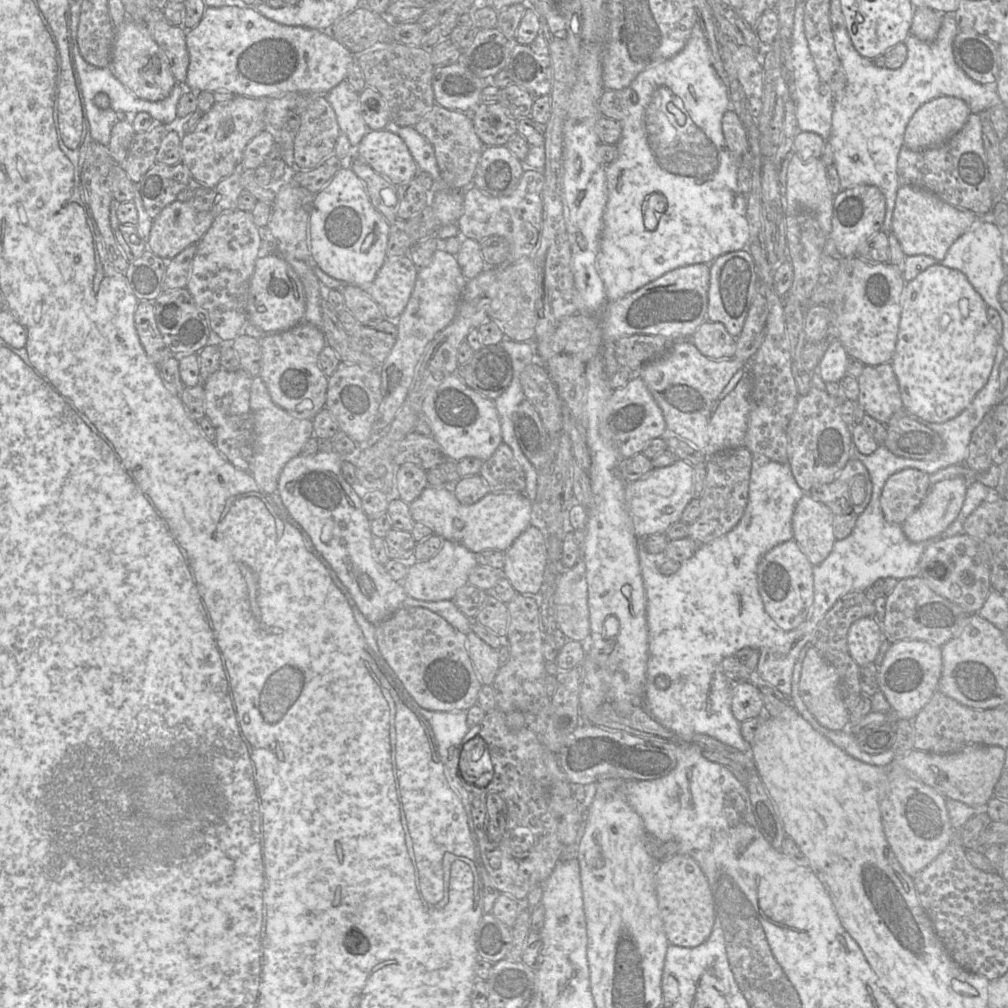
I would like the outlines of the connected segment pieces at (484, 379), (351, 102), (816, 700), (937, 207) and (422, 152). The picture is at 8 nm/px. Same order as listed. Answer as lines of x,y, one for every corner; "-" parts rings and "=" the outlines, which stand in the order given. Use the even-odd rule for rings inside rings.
499,344
483,346
467,363
459,365
457,375
471,389
495,400
512,381
512,361
=
344,80
325,96
335,111
340,131
347,135
354,153
364,135
371,130
361,115
360,95
=
813,645
807,650
802,663
799,693
810,713
822,726
834,731
846,730
849,727
850,713
841,697
839,674
=
900,185
892,217
892,232
906,256
927,255
941,262
952,244
983,219
989,218
957,208
925,188
=
390,120
384,129
402,138
417,163
419,171
428,172
432,176
434,189
447,188
441,179
433,146
417,132
414,126
399,126

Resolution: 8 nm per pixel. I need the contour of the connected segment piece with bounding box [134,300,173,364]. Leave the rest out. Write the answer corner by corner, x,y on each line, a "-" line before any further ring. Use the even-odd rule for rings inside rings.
139,301
134,314
134,321
140,343
147,357
154,364
159,364
173,355
157,327
153,302

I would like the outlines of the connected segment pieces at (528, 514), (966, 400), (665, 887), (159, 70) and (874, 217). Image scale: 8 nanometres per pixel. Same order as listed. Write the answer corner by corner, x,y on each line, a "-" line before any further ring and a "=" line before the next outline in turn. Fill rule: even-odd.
452,485
427,486
409,503
414,521
421,522
446,540
465,546
474,554
487,549
506,552
512,543
531,525
533,501
522,492
490,492
471,505
463,505
452,491
=
941,263
906,282
891,364
907,413
927,422
943,423
969,407
988,381
999,344
987,310
988,305
966,275
=
676,854
657,865
655,895
668,942
696,947
710,936
715,922
715,904
708,880
699,864
690,856
=
126,18
120,26
116,27
109,68
131,93
147,101
165,99
176,84
166,55
141,21
=
856,185
854,187
843,189
833,201
832,229
829,238
834,244
842,257
858,256
859,248
874,234
881,231
886,214
886,198
882,191
874,185

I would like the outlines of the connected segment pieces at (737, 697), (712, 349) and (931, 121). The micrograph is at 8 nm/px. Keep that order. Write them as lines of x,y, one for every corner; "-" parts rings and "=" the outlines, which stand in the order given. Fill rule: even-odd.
756,681
733,684
731,710
740,723
765,715
762,695
=
704,321
688,339
711,360
732,358
736,351
736,338
720,322
=
939,97
923,104
912,116
904,133
904,146
911,150
939,147
965,125
971,111
955,97

